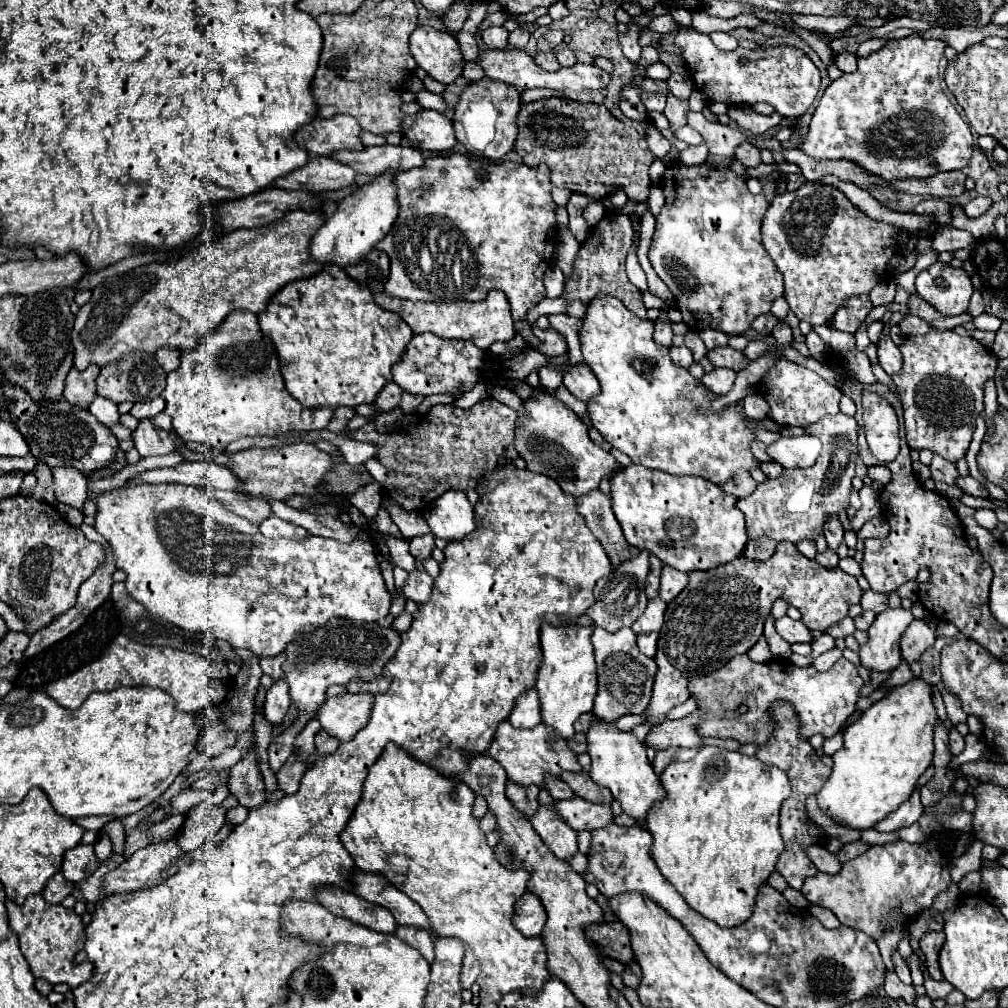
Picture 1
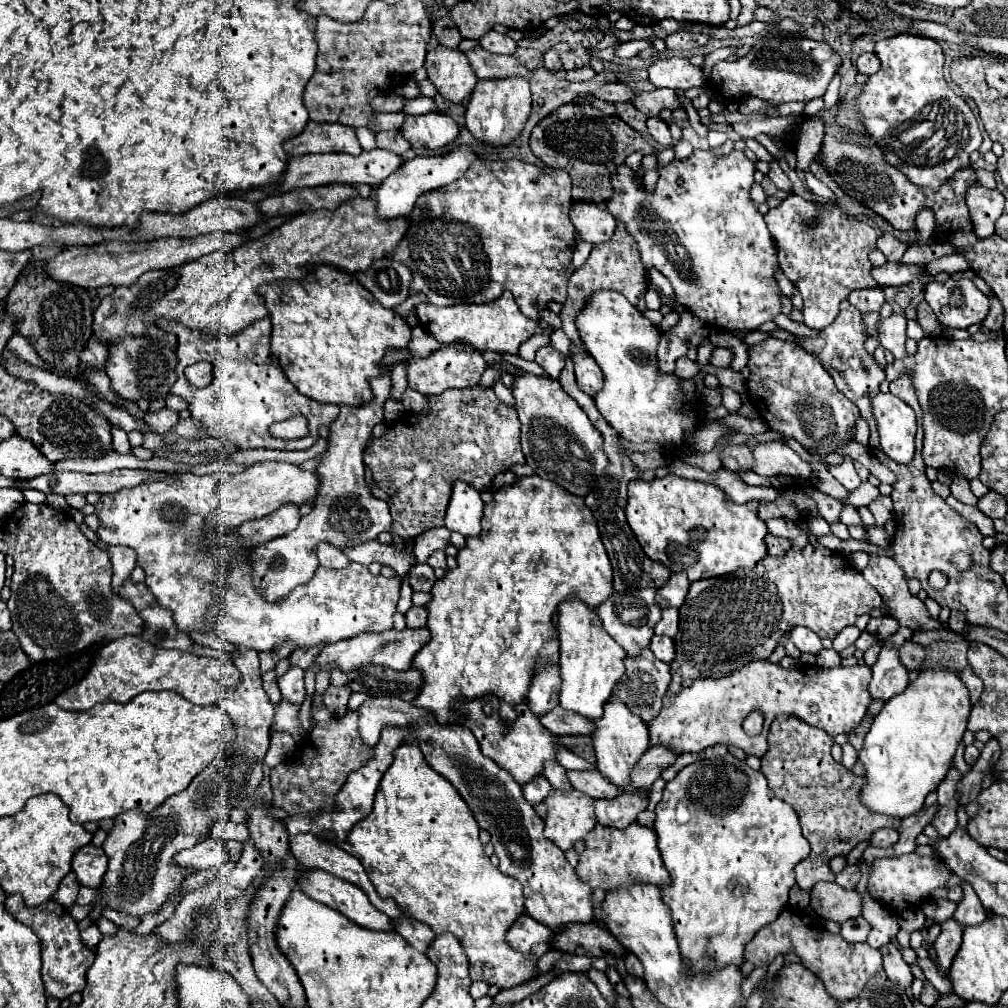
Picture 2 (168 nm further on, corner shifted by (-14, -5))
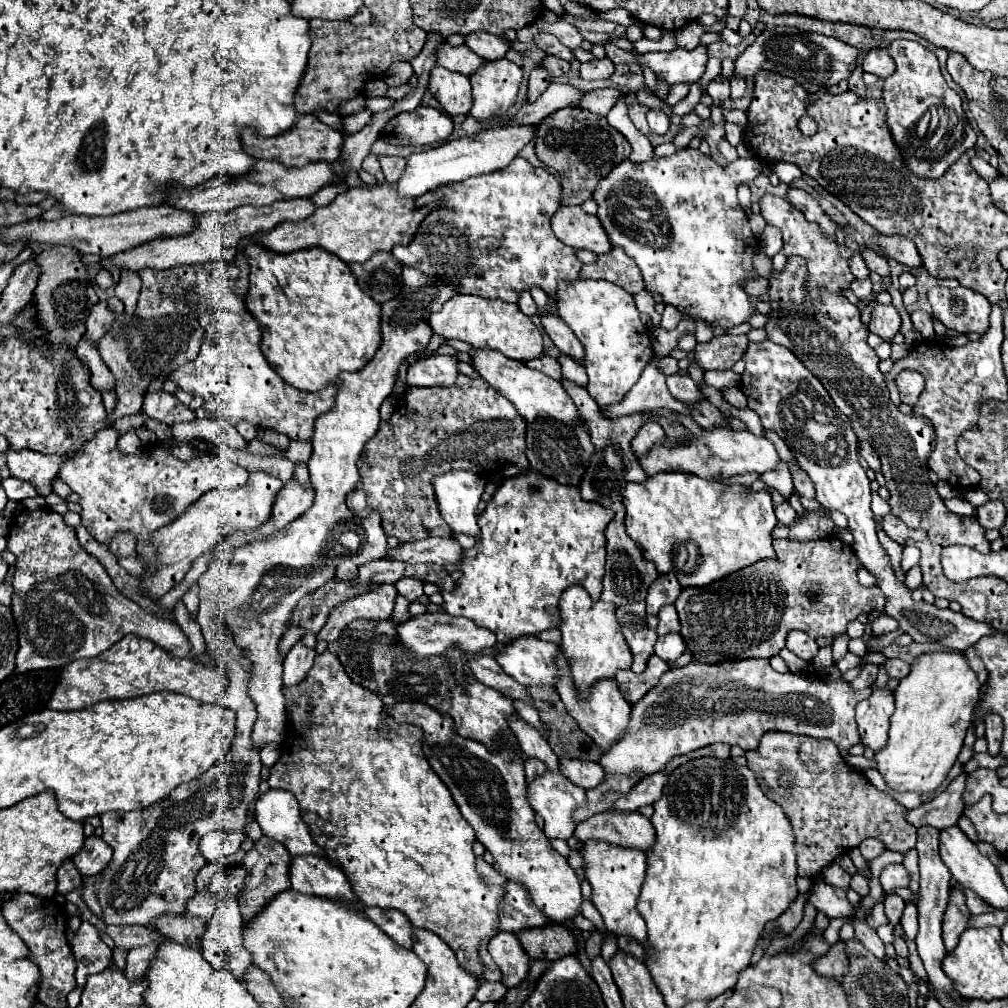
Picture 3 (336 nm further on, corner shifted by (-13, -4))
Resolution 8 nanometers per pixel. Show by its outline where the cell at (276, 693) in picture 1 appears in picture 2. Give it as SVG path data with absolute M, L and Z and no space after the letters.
M291 667L285 675L279 677L279 689L285 699L289 699L293 705L301 705L305 699L305 687L303 687L303 669Z

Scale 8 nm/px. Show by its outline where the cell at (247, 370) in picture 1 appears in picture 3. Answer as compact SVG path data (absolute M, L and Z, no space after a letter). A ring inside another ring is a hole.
M210 262L210 264L200 264L200 266L178 266L178 268L170 268L170 270L140 270L140 280L142 280L142 290L140 290L140 300L138 300L138 316L140 318L160 318L172 314L192 314L194 318L198 318L202 330L204 332L204 340L202 340L202 348L200 348L200 356L192 362L186 362L184 366L180 366L178 370L174 370L170 374L170 380L178 384L178 388L190 392L190 394L198 394L204 398L204 410L214 414L220 420L226 420L228 424L236 426L238 422L246 420L252 422L256 426L268 426L280 434L286 434L290 440L298 440L298 442L310 442L312 434L314 434L314 422L318 416L330 412L334 408L334 396L336 396L336 388L328 386L320 392L300 392L294 386L290 386L288 382L284 382L268 364L268 360L264 358L262 350L260 350L260 340L262 340L262 328L258 322L254 322L256 318L246 310L244 300L238 298L230 288L234 284L234 280L238 278L238 268L232 262ZM166 290L166 294L182 294L182 290L186 290L186 296L194 296L196 306L186 306L180 302L162 302L162 298L158 298L158 292Z

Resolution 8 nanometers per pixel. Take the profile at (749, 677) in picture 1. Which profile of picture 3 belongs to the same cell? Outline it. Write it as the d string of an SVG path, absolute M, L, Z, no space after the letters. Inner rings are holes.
M738 660L738 662L722 662L720 666L706 666L704 662L690 662L684 668L668 670L658 686L654 686L640 702L632 706L632 718L626 734L600 758L606 774L654 774L664 770L664 766L682 754L692 750L724 742L736 744L742 750L756 750L760 738L768 730L784 730L792 734L806 734L814 738L828 738L840 750L848 750L858 744L858 724L854 720L854 706L858 700L870 696L870 688L854 690L852 684L844 678L838 680L822 680L816 674L780 674L776 672L768 660ZM746 698L758 698L760 702L754 706L746 706Z

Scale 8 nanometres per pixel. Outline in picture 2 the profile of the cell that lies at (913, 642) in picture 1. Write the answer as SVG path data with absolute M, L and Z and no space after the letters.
M903 643L903 647L899 649L899 661L903 663L903 667L907 667L909 671L913 669L921 669L921 661L925 657L925 647L917 645L917 643Z

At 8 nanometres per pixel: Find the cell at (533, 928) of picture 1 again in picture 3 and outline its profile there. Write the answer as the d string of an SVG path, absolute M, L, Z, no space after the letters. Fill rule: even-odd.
M500 932L500 934L496 934L488 942L488 952L494 958L496 966L502 970L502 974L504 974L502 982L508 988L520 984L528 976L530 956L522 948L522 944L520 944L520 940L518 940L518 936L514 932ZM510 970L512 970L514 978L510 978Z

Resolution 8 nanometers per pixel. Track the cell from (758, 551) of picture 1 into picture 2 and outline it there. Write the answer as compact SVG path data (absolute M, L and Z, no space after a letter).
M771 533L765 537L765 543L767 543L767 549L769 549L769 555L783 555L791 547L791 543L787 539L775 537Z

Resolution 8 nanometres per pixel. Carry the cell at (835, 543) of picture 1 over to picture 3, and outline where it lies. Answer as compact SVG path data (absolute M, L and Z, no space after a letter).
M790 464L790 472L792 472L792 480L794 480L794 488L800 496L806 496L806 498L814 498L816 496L816 490L814 490L814 484L812 480L808 478L808 474L798 468L796 464Z

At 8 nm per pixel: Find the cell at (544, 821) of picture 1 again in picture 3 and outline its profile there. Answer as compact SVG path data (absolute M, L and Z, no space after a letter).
M546 772L546 774L542 774L542 778L536 778L532 784L528 784L528 800L530 800L532 810L544 818L546 838L568 840L578 826L578 822L574 820L576 808L586 806L586 792L580 786L574 786L562 772L558 772L558 774Z

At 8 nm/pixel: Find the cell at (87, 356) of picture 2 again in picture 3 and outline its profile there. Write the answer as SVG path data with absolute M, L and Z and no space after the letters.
M98 302L94 306L94 310L90 312L88 320L86 320L86 334L84 334L84 338L90 340L90 342L98 342L110 330L112 322L114 322L112 310L108 310L106 302Z

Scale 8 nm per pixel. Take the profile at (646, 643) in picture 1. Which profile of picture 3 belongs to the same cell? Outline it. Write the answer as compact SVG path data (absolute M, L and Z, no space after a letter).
M666 634L666 636L658 636L654 654L670 664L678 656L682 656L684 650L686 650L686 644L682 642L682 636L680 634Z

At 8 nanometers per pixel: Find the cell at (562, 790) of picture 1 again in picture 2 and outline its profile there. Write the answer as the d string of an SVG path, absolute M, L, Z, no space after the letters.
M557 761L547 763L547 767L543 767L543 775L549 779L553 789L559 789L559 791L571 791L573 789L567 775L565 775L565 769Z

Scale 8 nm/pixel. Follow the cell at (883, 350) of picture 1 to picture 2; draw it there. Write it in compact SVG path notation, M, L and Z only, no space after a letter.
M891 315L887 317L883 323L881 323L881 329L879 329L879 341L881 345L891 351L895 355L895 359L901 359L905 357L905 315Z

